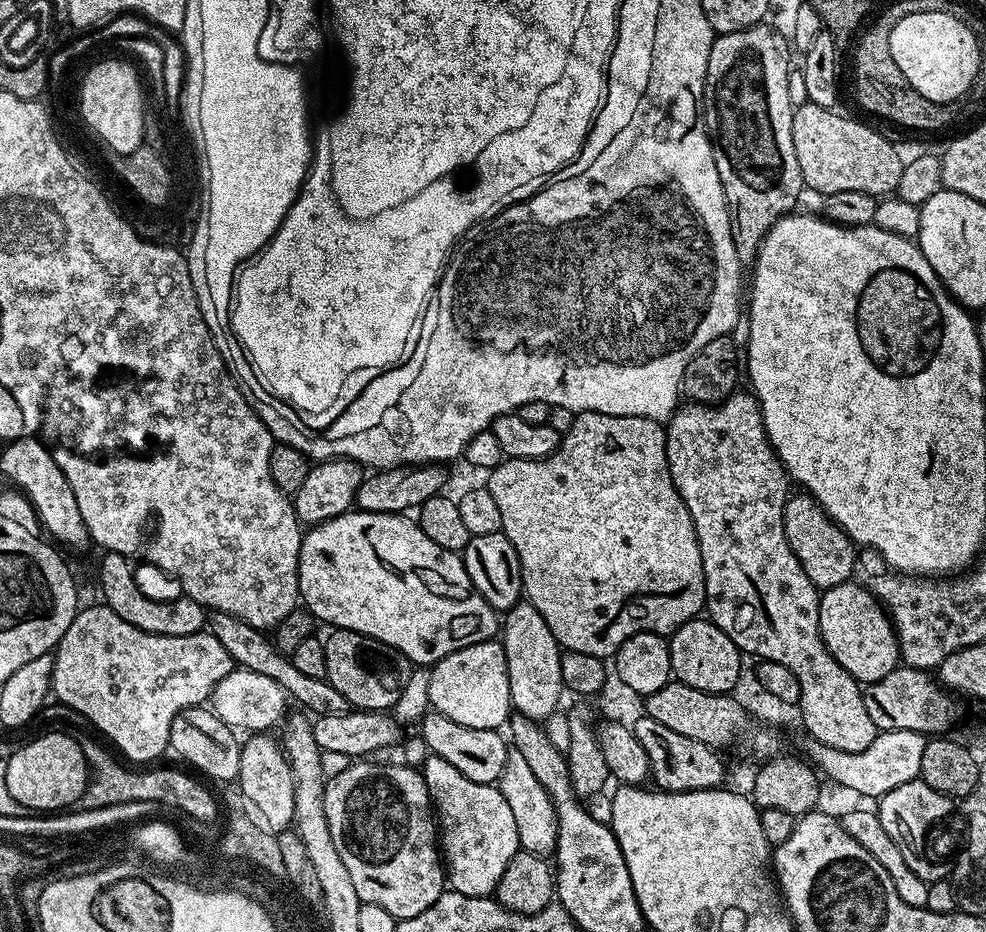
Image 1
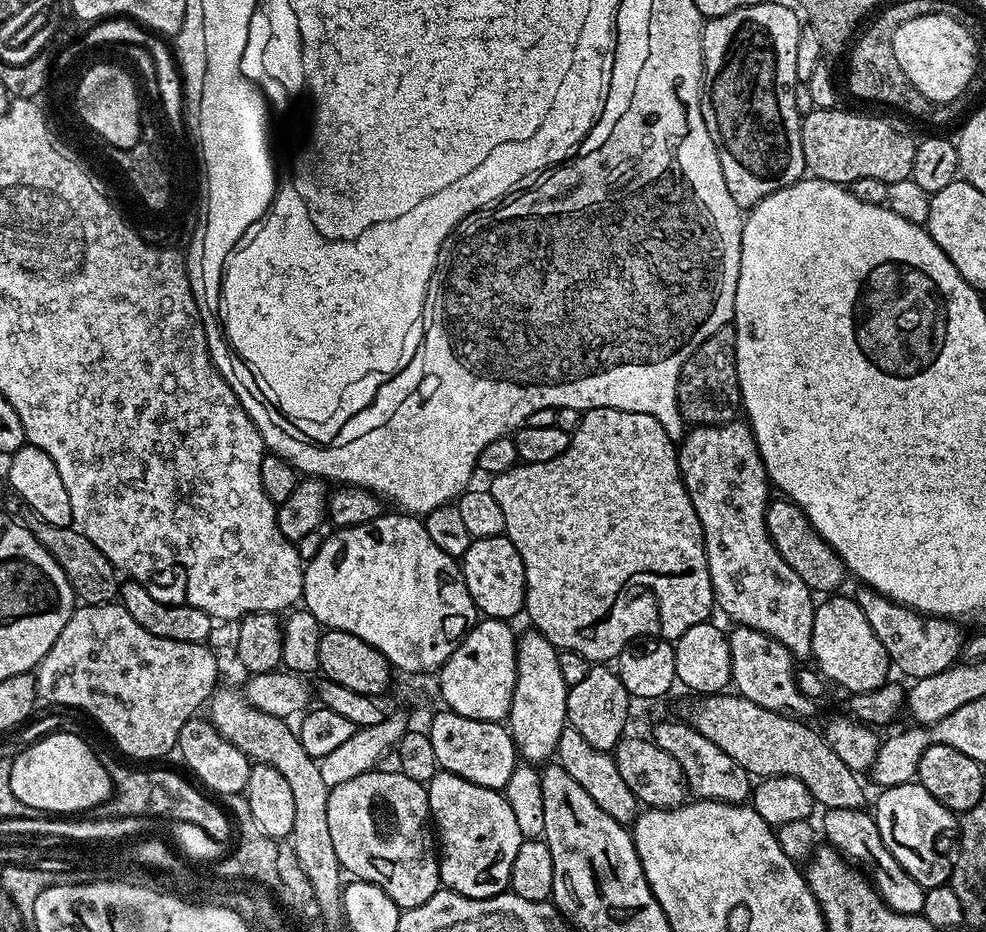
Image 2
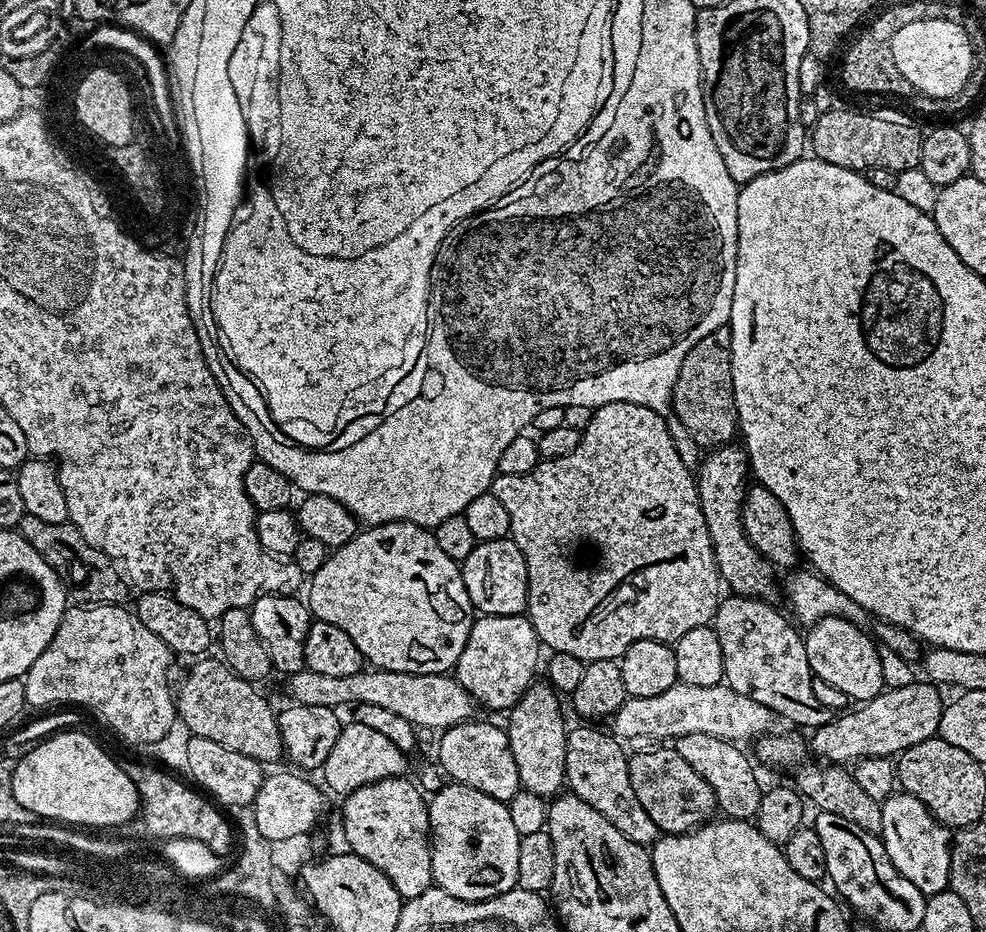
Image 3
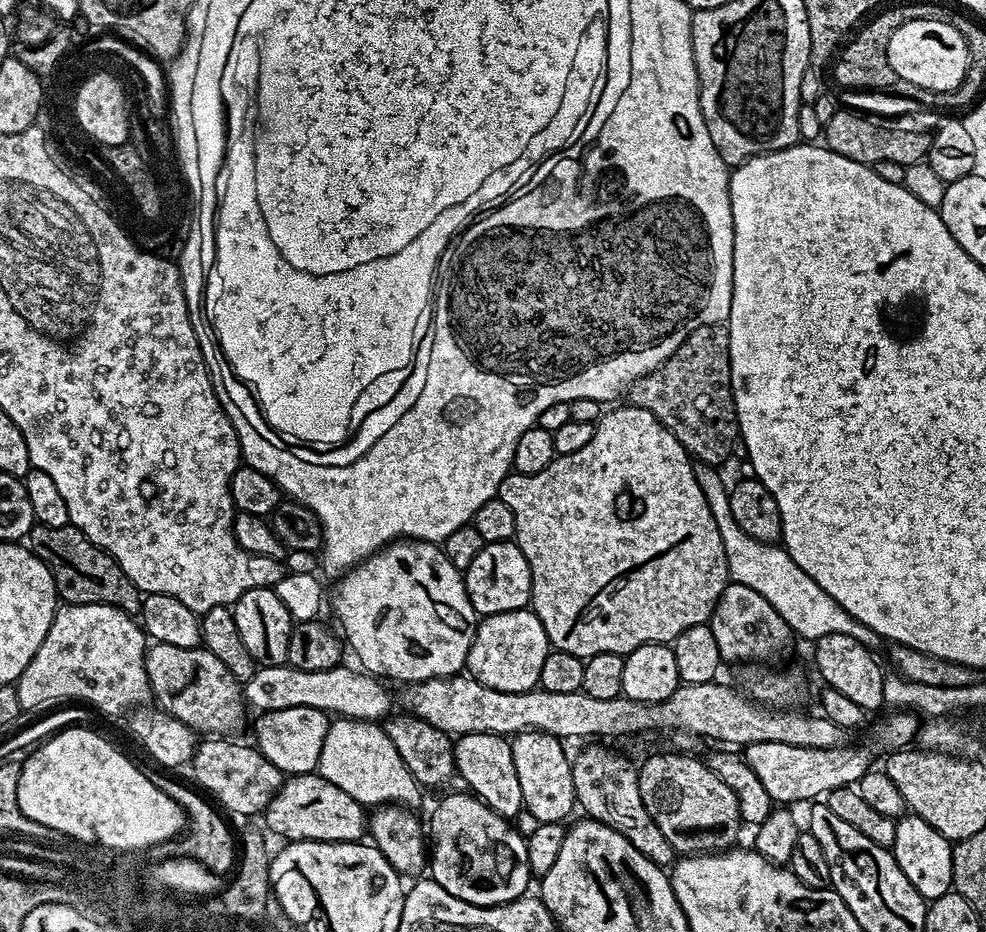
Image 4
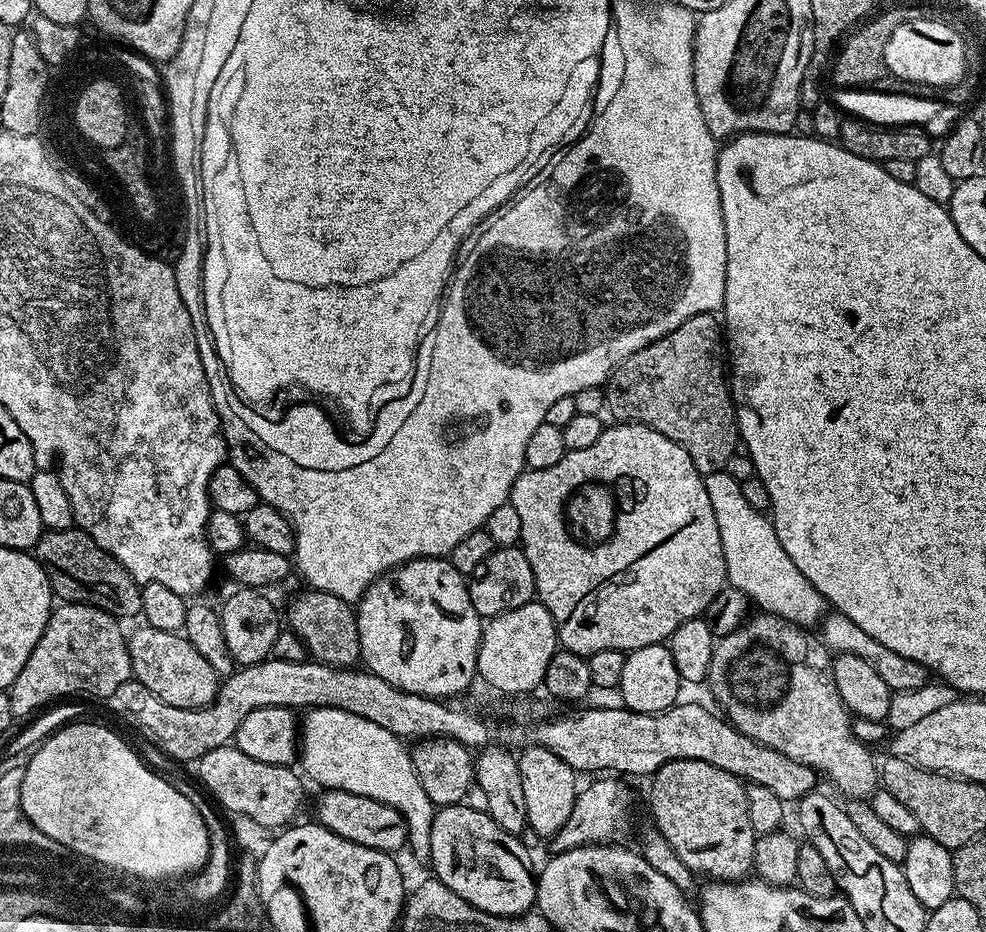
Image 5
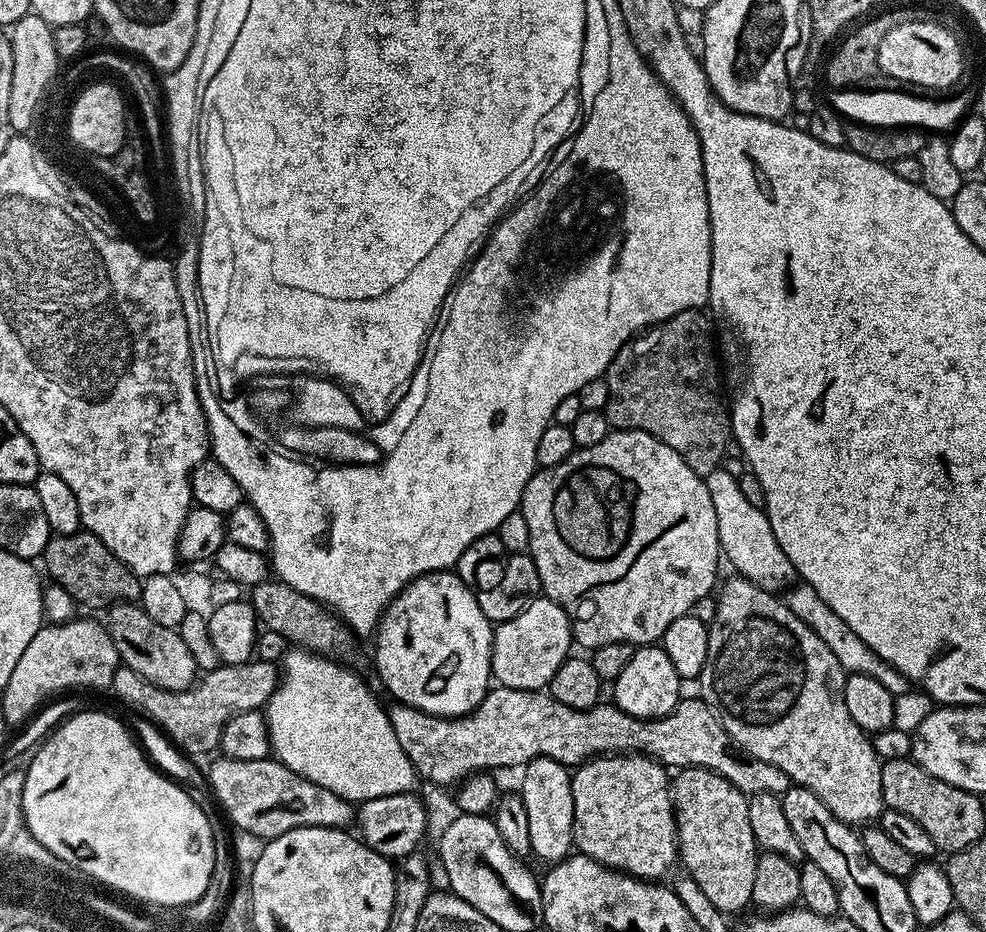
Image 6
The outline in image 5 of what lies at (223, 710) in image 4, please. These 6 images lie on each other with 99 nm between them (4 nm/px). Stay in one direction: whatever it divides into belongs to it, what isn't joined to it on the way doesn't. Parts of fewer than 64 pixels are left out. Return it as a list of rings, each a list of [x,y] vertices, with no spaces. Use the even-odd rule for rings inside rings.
[[[141,624],[126,639],[133,679],[142,682],[162,702],[183,709],[204,708],[212,704],[219,692],[220,677],[210,666],[210,662],[181,633]]]

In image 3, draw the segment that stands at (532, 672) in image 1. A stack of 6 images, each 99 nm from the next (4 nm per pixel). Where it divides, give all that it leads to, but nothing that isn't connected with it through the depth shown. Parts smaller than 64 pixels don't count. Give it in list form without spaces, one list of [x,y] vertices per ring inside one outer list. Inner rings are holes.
[[[534,682],[524,691],[522,699],[507,713],[506,731],[510,754],[514,754],[514,766],[518,766],[520,787],[525,792],[533,792],[543,798],[555,797],[566,784],[564,771],[569,729],[564,726],[559,699],[561,700],[561,697],[551,684]]]

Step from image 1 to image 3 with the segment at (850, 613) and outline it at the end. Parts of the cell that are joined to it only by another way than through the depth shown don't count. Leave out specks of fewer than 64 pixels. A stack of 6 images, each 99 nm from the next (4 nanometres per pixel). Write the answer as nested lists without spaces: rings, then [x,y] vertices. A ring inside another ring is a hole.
[[[831,616],[811,625],[804,636],[806,655],[813,677],[842,690],[852,702],[873,700],[879,692],[885,691],[877,641],[869,633],[868,637],[862,629],[860,624],[846,618]]]

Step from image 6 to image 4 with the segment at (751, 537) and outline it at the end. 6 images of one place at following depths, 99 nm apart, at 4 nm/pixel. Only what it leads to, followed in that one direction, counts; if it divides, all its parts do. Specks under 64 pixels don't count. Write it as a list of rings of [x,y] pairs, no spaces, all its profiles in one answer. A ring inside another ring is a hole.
[[[697,463],[694,478],[698,478],[698,486],[702,486],[702,494],[706,494],[710,514],[714,514],[714,522],[718,522],[718,534],[722,534],[729,577],[762,594],[778,610],[790,632],[797,637],[800,635],[804,640],[815,642],[826,638],[826,634],[850,634],[850,638],[862,642],[862,646],[879,649],[879,644],[882,644],[881,636],[870,630],[870,626],[858,622],[850,613],[842,610],[842,606],[838,606],[838,602],[834,602],[834,598],[830,598],[830,594],[826,594],[826,590],[822,590],[822,586],[818,586],[818,582],[814,582],[814,578],[810,578],[810,574],[806,574],[806,570],[802,570],[802,566],[794,562],[794,558],[790,558],[783,546],[779,543],[758,542],[750,538],[750,534],[746,534],[742,526],[738,526],[734,514],[730,514],[729,485],[724,484],[723,478],[716,472],[719,471],[713,465]]]

